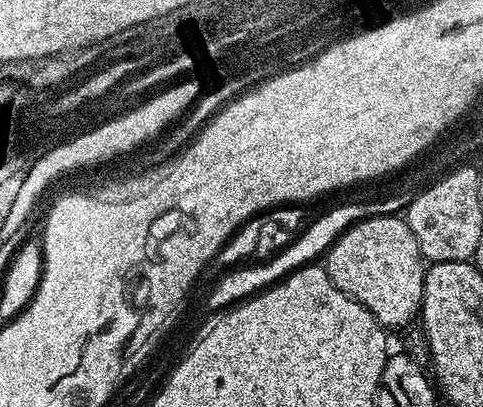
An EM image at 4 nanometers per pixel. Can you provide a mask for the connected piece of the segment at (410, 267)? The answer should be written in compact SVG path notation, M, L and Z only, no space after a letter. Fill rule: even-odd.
M388 214L355 222L325 252L324 265L332 284L368 308L383 328L406 328L419 317L427 267L405 217Z

